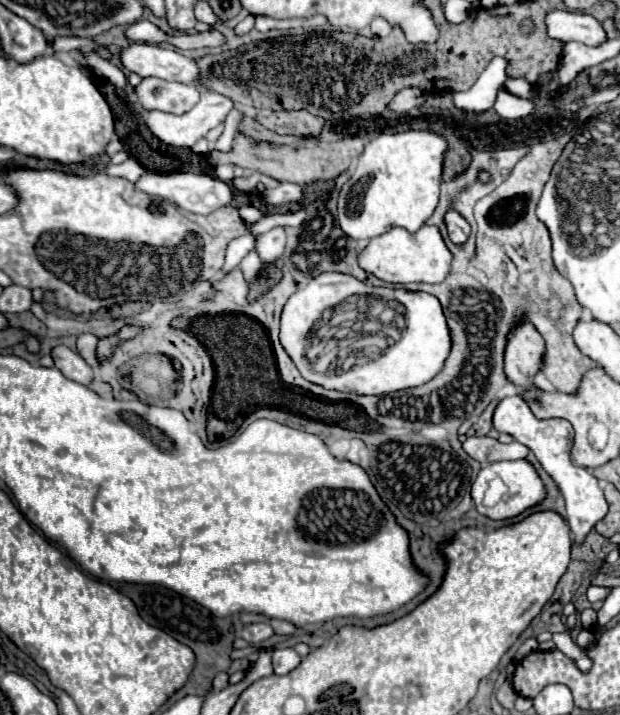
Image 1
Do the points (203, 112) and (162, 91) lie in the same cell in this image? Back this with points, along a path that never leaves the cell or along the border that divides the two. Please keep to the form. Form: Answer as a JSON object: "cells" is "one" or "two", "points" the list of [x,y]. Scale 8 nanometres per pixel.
{"cells":"two","points":[[146,112],[160,110],[161,112],[173,114],[184,114],[191,110],[191,108],[194,108],[195,104],[199,102],[201,88]]}

